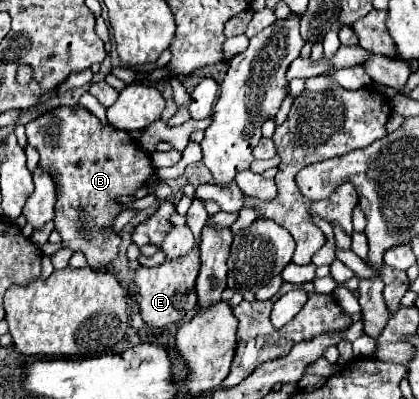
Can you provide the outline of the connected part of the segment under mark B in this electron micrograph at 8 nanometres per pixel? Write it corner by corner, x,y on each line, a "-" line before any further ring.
57,107
53,111
47,111
39,119
27,123
25,127
27,127
29,145
35,147
41,155
39,167
49,171
55,181
55,191
57,191
55,231
61,235
61,245
69,247
73,253
81,251
89,267
103,269
105,265
117,259
121,245
121,237
111,227
115,217
123,211
123,203
119,203
117,197
121,197
121,193
135,193
155,175
155,167
149,153
145,153
137,145
137,141
129,137
127,131
103,125
93,113
89,113
83,107

